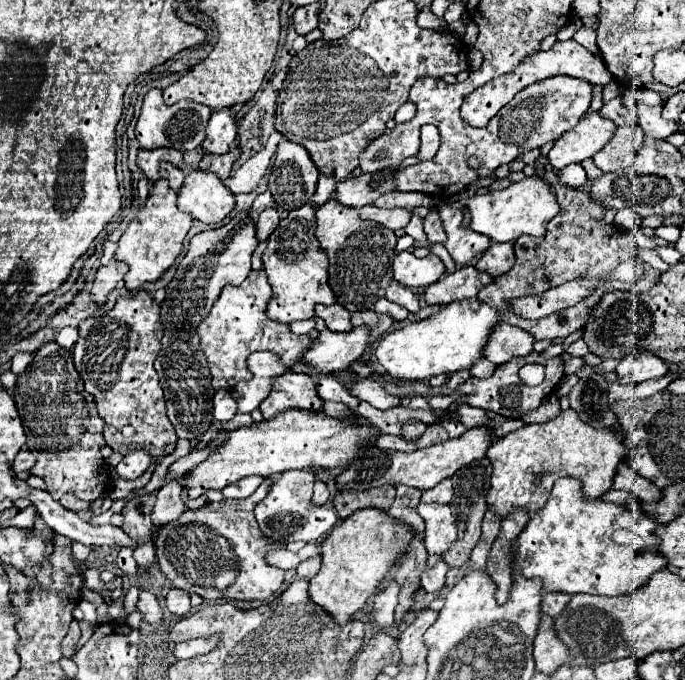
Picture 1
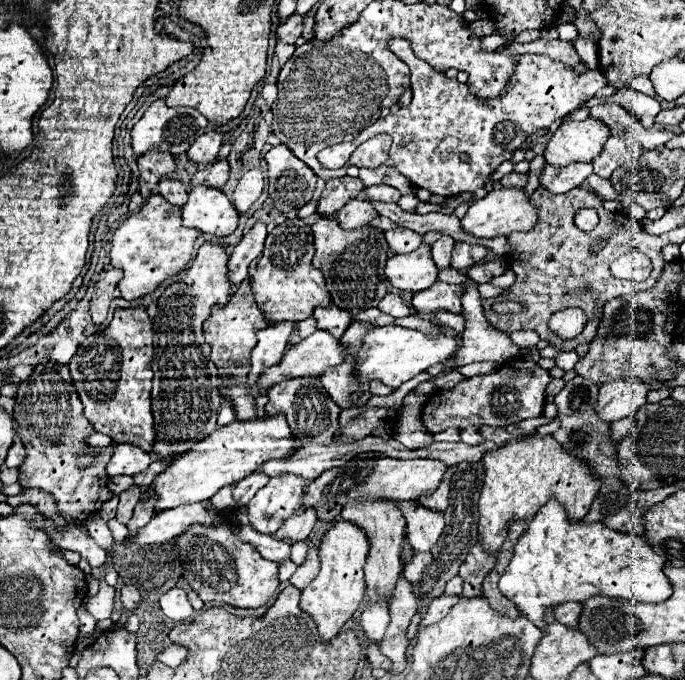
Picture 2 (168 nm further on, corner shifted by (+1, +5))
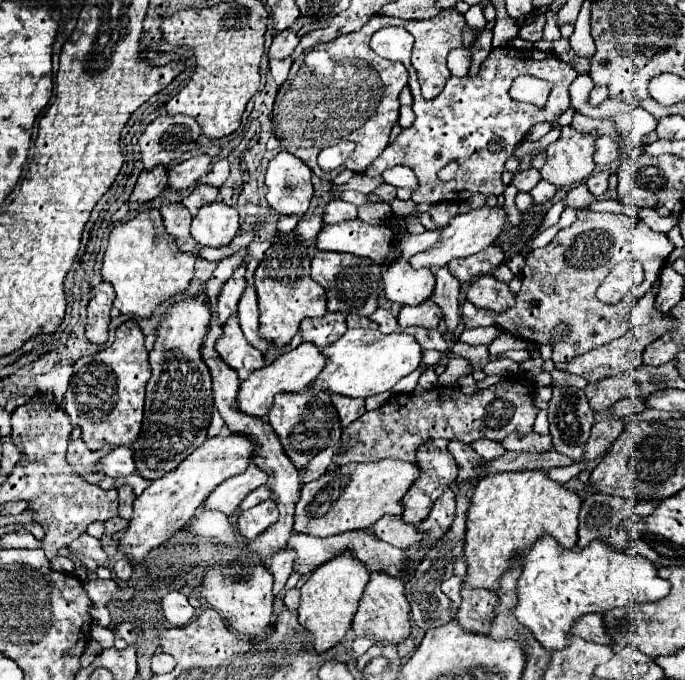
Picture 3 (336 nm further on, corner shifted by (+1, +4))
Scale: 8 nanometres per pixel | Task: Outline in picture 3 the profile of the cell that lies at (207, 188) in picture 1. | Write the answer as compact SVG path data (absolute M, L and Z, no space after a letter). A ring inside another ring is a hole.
M215 201L213 205L203 205L197 211L197 217L191 221L193 239L201 245L221 247L227 245L239 231L239 213L225 205L223 201Z

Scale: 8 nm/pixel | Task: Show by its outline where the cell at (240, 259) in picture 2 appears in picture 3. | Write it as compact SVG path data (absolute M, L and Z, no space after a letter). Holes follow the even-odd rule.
M247 261L235 269L233 277L229 277L229 283L223 285L221 295L217 297L217 315L221 325L225 325L229 315L237 311L237 301L241 299L241 293L245 291L245 281L247 281L245 271L247 271Z

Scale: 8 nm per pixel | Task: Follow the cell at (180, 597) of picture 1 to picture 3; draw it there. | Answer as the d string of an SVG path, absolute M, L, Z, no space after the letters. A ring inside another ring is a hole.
M169 591L165 597L163 597L163 613L165 613L165 619L175 625L175 627L183 627L187 625L193 615L195 615L195 609L189 605L187 597L179 591Z

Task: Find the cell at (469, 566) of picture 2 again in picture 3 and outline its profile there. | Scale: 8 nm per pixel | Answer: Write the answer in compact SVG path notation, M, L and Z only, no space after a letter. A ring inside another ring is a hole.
M463 587L463 603L457 613L457 621L465 625L469 631L489 633L489 625L493 619L493 609L497 605L495 593L489 589L473 589Z

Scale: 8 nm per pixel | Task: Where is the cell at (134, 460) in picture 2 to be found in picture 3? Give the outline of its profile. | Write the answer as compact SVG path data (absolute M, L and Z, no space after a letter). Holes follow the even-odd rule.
M115 447L101 463L101 469L107 477L123 477L133 475L137 469L133 465L133 449L129 447Z

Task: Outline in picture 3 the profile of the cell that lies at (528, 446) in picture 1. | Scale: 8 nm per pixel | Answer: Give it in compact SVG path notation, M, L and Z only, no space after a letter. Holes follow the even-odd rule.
M531 469L531 471L521 471L521 473L495 473L495 475L485 475L483 479L479 479L475 493L471 497L469 513L467 513L467 533L465 533L467 577L465 577L465 585L497 591L499 589L497 579L509 567L509 559L515 553L523 553L525 547L533 545L545 533L553 535L563 547L575 547L577 545L577 525L579 525L577 515L579 515L581 503L583 503L583 499L575 491L565 489L561 483L549 479L545 469Z

